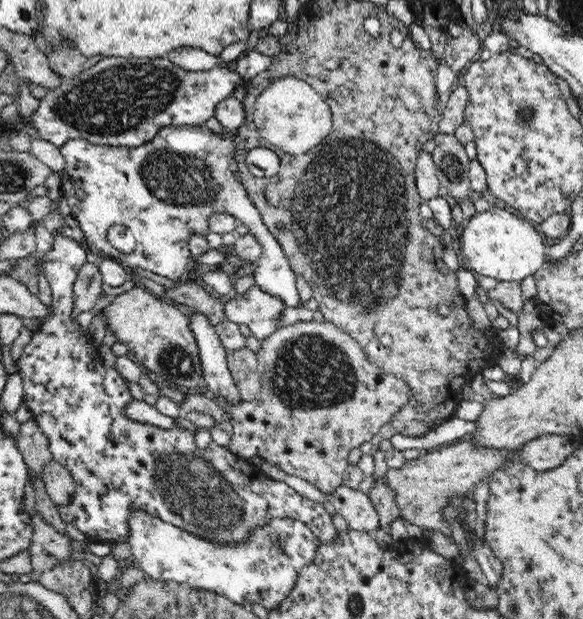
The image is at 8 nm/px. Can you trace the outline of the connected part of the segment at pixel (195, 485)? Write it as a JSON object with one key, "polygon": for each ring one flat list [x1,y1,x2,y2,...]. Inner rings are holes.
{"polygon":[[53,203,51,212,42,222,53,235,51,253,46,254,43,264,44,275,52,288,51,313,40,320,30,342,23,348,20,358,16,360,16,373,22,377,24,402,44,436,48,437,53,460,70,471,76,485,74,500,66,506,57,506,62,520,74,524,88,539,128,542,128,516,132,510,143,510,150,516,208,541,231,545,243,543,250,531,265,525,271,518,291,518,306,524,321,542,334,542,338,538,338,530,332,523,332,515,322,503,298,494,285,482,270,478,250,460,234,454,229,447,212,443,199,451,191,428,164,429,133,422,124,415,124,406,133,400,128,390,128,381,120,376,115,366,104,364,88,331,80,329,78,321,72,319,74,282,80,267,88,261,89,256,84,243,60,233,60,228,65,223,58,210,59,204]]}

